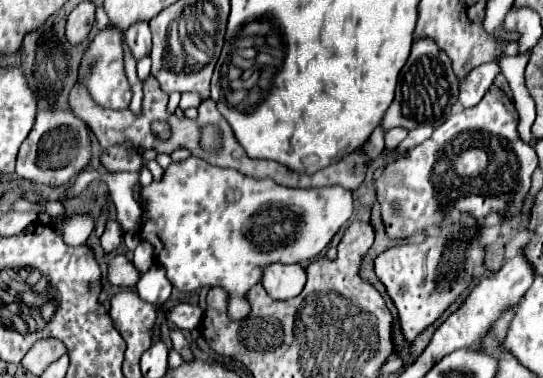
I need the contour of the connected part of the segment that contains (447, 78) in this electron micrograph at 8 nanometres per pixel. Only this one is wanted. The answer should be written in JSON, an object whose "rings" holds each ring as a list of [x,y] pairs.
{"rings":[[[420,38],[412,46],[412,54],[406,66],[400,72],[396,98],[382,120],[382,130],[388,132],[392,128],[418,128],[418,126],[440,126],[452,114],[452,106],[458,100],[458,78],[452,70],[452,62],[448,56],[432,42],[430,38]]]}

